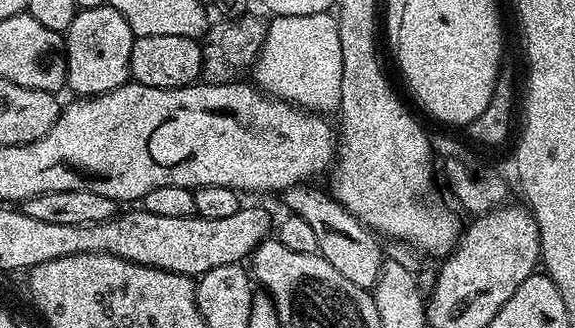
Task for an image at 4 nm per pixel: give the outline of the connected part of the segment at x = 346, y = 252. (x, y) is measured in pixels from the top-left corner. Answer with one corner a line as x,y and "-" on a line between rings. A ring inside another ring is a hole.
301,183
284,190
282,200
288,208
287,212
291,216
306,219
306,223
314,227
314,235
318,235
318,252
326,259
326,263
330,263
330,267
334,267
334,271
346,275
350,283
371,290
386,260
385,254
380,254
381,242
377,234
366,228
350,211
346,211
346,207
338,204
331,192
324,190
323,193
312,185
315,184

